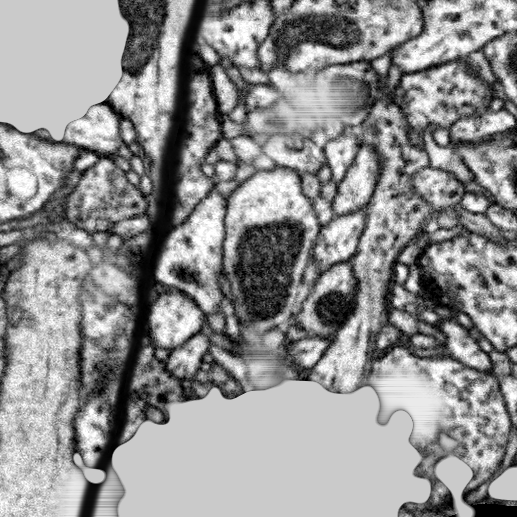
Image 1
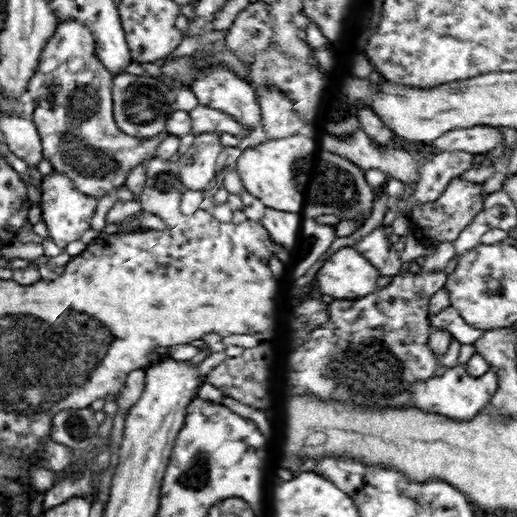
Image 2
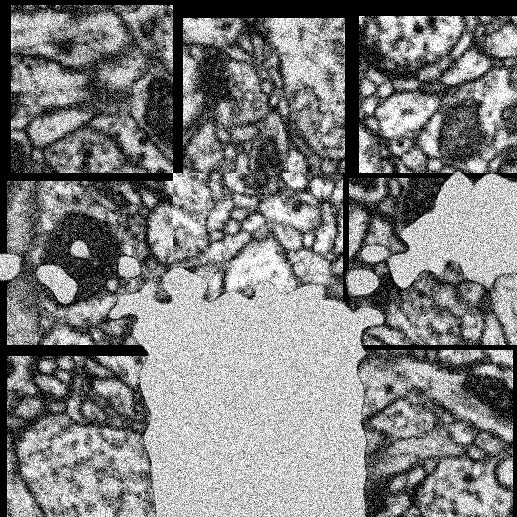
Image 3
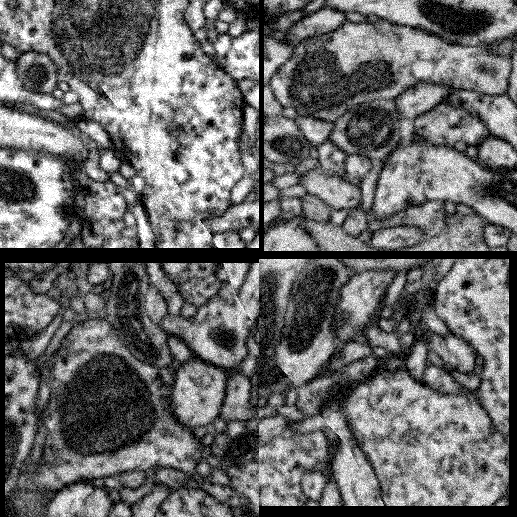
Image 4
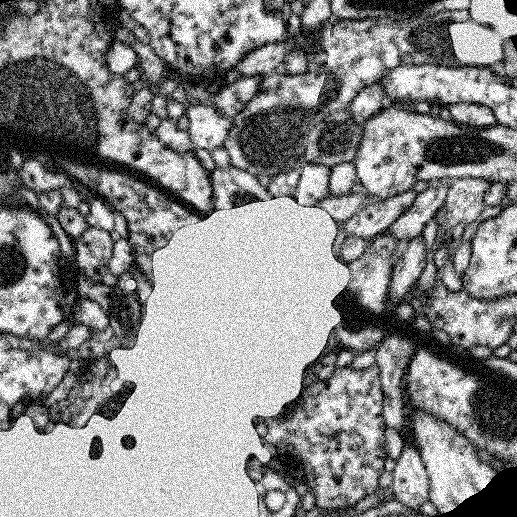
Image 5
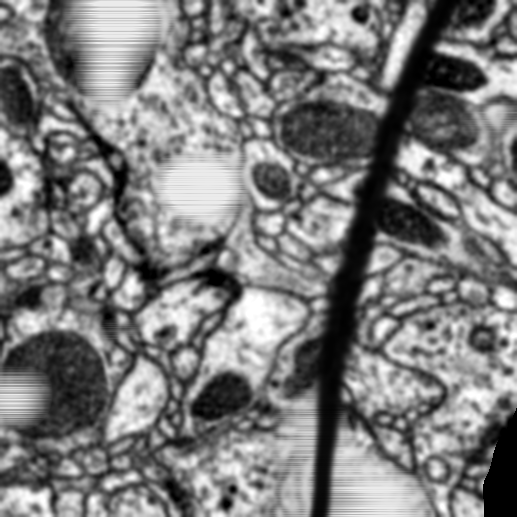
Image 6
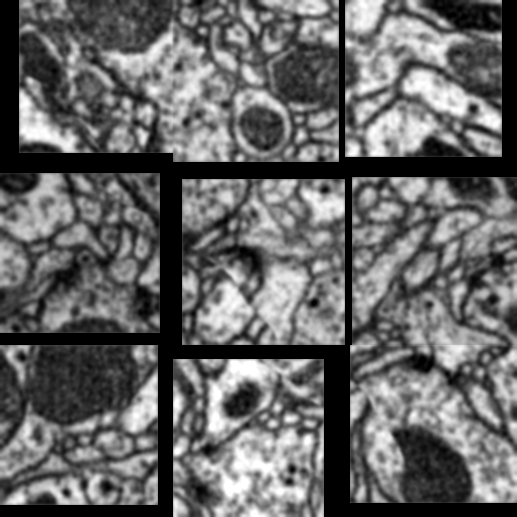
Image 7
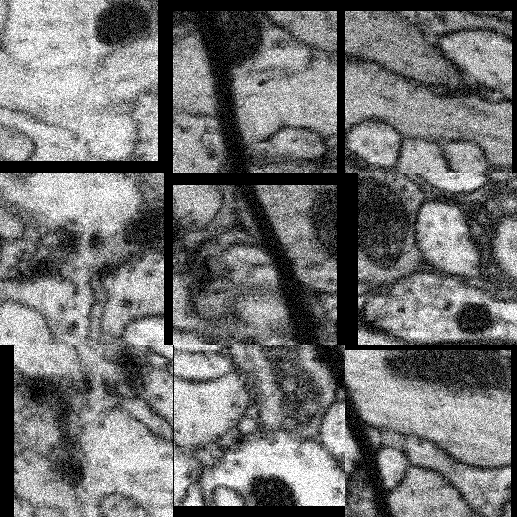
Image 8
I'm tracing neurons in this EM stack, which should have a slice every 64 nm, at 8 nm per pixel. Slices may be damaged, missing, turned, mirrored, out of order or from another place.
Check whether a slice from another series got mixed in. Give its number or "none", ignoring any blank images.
8

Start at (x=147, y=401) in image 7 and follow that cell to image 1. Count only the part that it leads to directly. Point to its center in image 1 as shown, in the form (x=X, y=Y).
(x=175, y=318)

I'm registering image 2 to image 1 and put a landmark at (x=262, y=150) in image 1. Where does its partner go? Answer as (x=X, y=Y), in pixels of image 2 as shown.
(x=194, y=192)

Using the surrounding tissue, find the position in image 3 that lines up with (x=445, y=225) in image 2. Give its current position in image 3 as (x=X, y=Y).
(x=406, y=314)

